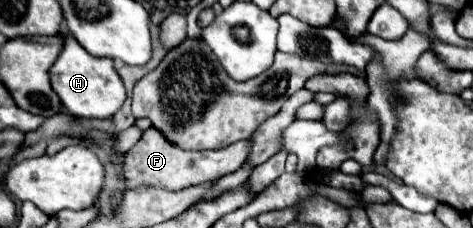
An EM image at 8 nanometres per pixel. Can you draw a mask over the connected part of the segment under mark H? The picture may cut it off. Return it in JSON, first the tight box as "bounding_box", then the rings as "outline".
{"bounding_box":[48,33,126,119],"outline":[[[70,33],[64,35],[64,47],[60,51],[60,57],[50,67],[48,73],[52,89],[56,91],[68,113],[74,117],[88,117],[88,119],[112,117],[126,99],[124,83],[116,73],[112,59],[92,57],[86,49],[80,49],[80,45],[76,45],[76,39]]]}

